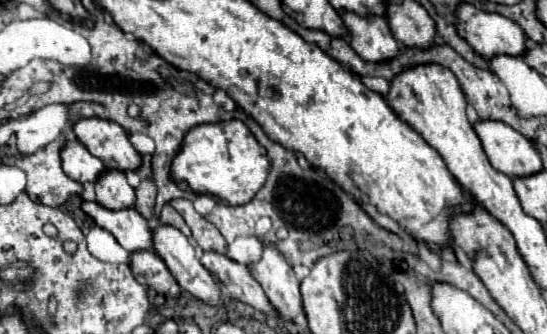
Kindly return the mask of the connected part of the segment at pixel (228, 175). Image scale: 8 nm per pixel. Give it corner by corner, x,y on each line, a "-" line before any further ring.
225,120
213,124
193,126
179,152
171,160
171,180
189,192
215,196
221,204
247,204
263,186
269,170
269,160
263,146
255,140
251,130
241,120

